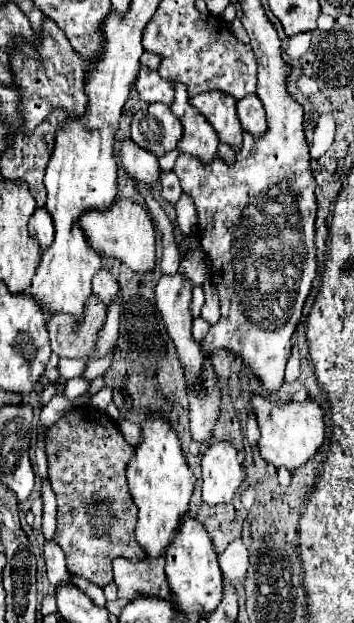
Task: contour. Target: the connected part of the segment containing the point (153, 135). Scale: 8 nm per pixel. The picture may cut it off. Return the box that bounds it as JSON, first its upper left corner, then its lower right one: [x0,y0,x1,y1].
[130,103,182,157]

